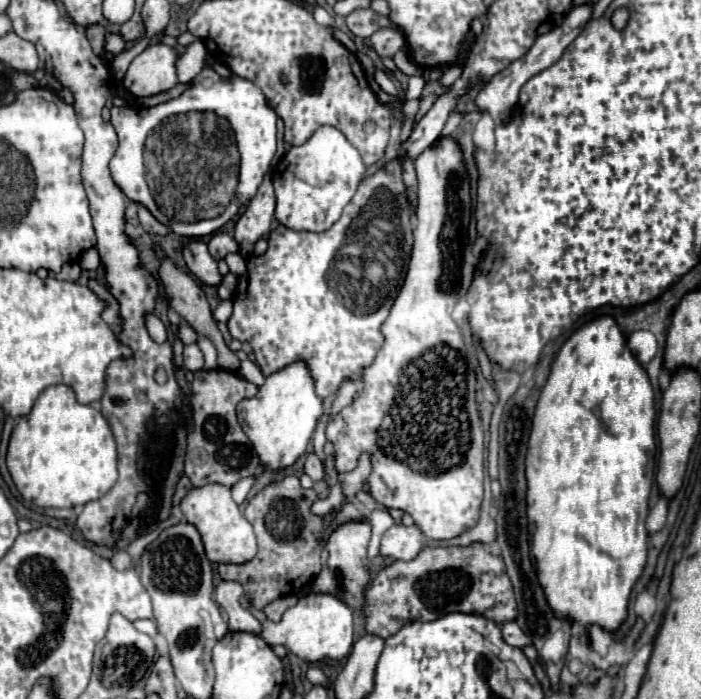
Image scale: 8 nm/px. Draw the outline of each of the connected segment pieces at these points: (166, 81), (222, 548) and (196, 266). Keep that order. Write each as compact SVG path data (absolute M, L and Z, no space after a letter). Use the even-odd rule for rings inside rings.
M150 45L146 47L128 67L124 75L124 89L134 97L150 97L162 91L172 89L176 79L176 61L178 53L168 45Z
M206 485L206 487L194 487L186 493L186 497L180 503L180 509L190 525L198 529L202 535L202 543L206 549L206 555L214 563L244 563L250 561L256 555L256 537L252 525L246 521L246 517L240 513L238 505L230 497L230 489L224 485Z
M190 241L182 249L182 255L184 255L188 271L196 279L200 279L200 281L204 281L208 285L220 285L222 277L218 273L216 259L208 253L208 245L204 241Z

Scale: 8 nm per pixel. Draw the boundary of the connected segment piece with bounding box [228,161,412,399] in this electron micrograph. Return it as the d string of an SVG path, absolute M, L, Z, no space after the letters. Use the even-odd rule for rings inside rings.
M390 161L372 177L362 179L342 217L328 231L292 231L284 225L278 225L270 233L268 251L264 255L254 255L248 259L248 269L242 277L246 285L242 285L244 291L238 289L234 295L234 313L228 319L228 329L234 339L248 341L252 345L256 363L266 377L274 371L280 371L282 367L288 367L290 363L304 361L314 379L316 395L320 399L334 395L342 381L360 381L362 369L374 361L384 341L380 325L388 317L392 299L402 285L410 249L410 203L406 199L406 187L402 183L402 163ZM372 229L396 229L396 233L376 235Z

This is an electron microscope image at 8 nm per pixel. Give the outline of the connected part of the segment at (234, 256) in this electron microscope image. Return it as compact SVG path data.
M230 253L230 255L226 257L226 263L228 263L228 267L230 267L230 273L234 273L234 275L242 275L244 269L246 269L246 261L244 261L242 255L238 255L238 253Z

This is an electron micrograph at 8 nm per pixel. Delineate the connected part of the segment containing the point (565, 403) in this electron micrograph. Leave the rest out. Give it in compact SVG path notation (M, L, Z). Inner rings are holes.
M600 317L584 327L580 327L576 333L570 335L570 339L562 345L560 353L556 355L548 381L540 393L534 417L532 417L532 431L528 439L528 451L526 451L526 513L530 519L530 535L532 535L532 557L538 573L538 581L542 583L542 591L546 595L546 603L550 603L550 609L558 619L570 619L570 623L578 623L584 631L598 625L604 631L612 633L616 631L628 617L628 603L634 583L642 577L646 567L646 515L648 515L648 495L652 481L646 477L646 469L650 463L650 456L656 451L656 411L652 385L648 381L646 369L636 361L636 357L630 353L626 339L616 325L612 317Z

